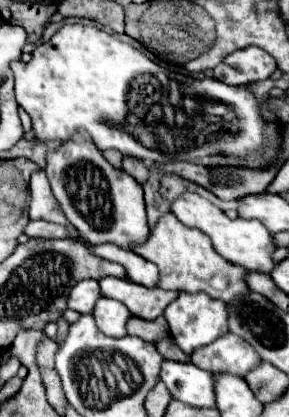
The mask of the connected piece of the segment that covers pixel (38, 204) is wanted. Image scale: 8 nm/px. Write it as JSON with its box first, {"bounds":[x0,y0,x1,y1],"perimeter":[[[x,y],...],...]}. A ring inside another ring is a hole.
{"bounds":[30,170,70,226],"perimeter":[[[38,170],[30,176],[30,196],[32,196],[30,198],[30,218],[32,220],[40,218],[40,220],[62,224],[62,226],[70,226],[50,190],[44,170]]]}

